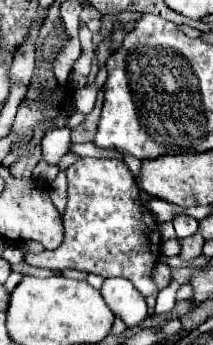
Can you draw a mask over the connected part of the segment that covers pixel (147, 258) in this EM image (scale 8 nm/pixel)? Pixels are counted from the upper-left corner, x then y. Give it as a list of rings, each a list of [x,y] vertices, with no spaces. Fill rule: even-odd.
[[[82,158],[68,168],[68,206],[64,214],[64,242],[56,250],[40,254],[24,254],[24,262],[30,266],[64,270],[76,268],[94,272],[102,278],[124,276],[144,296],[158,294],[152,282],[152,266],[160,256],[160,230],[146,208],[140,202],[140,190],[134,176],[122,160],[116,158]]]

